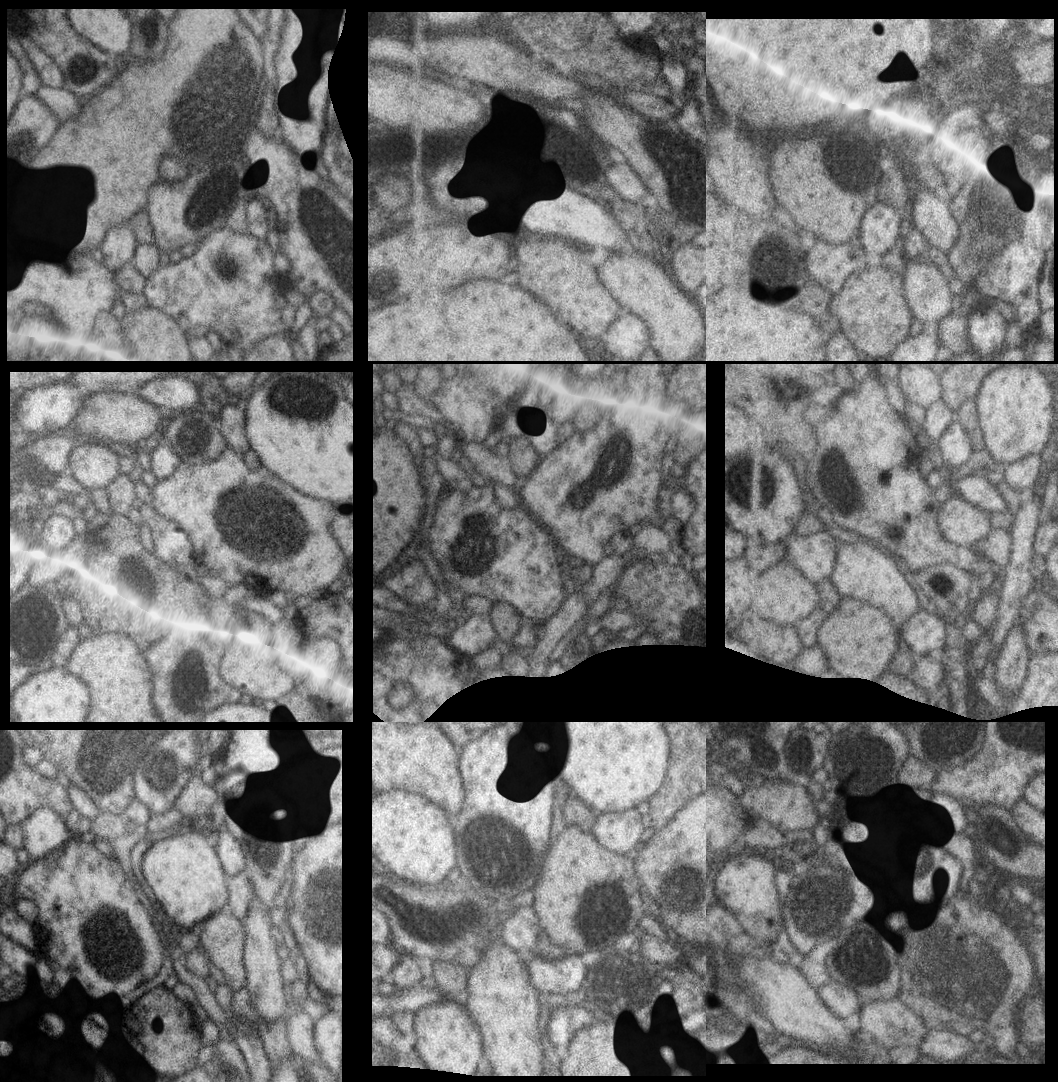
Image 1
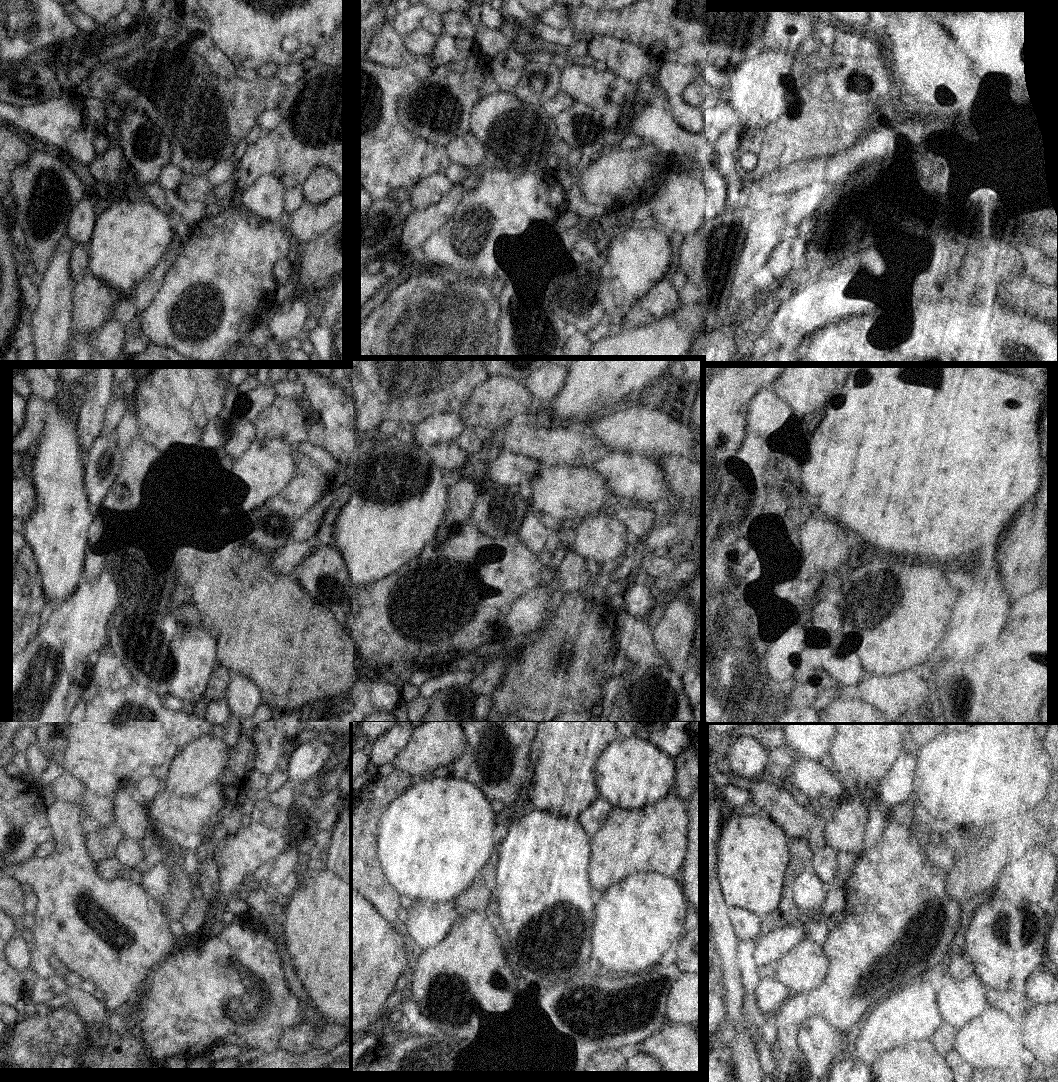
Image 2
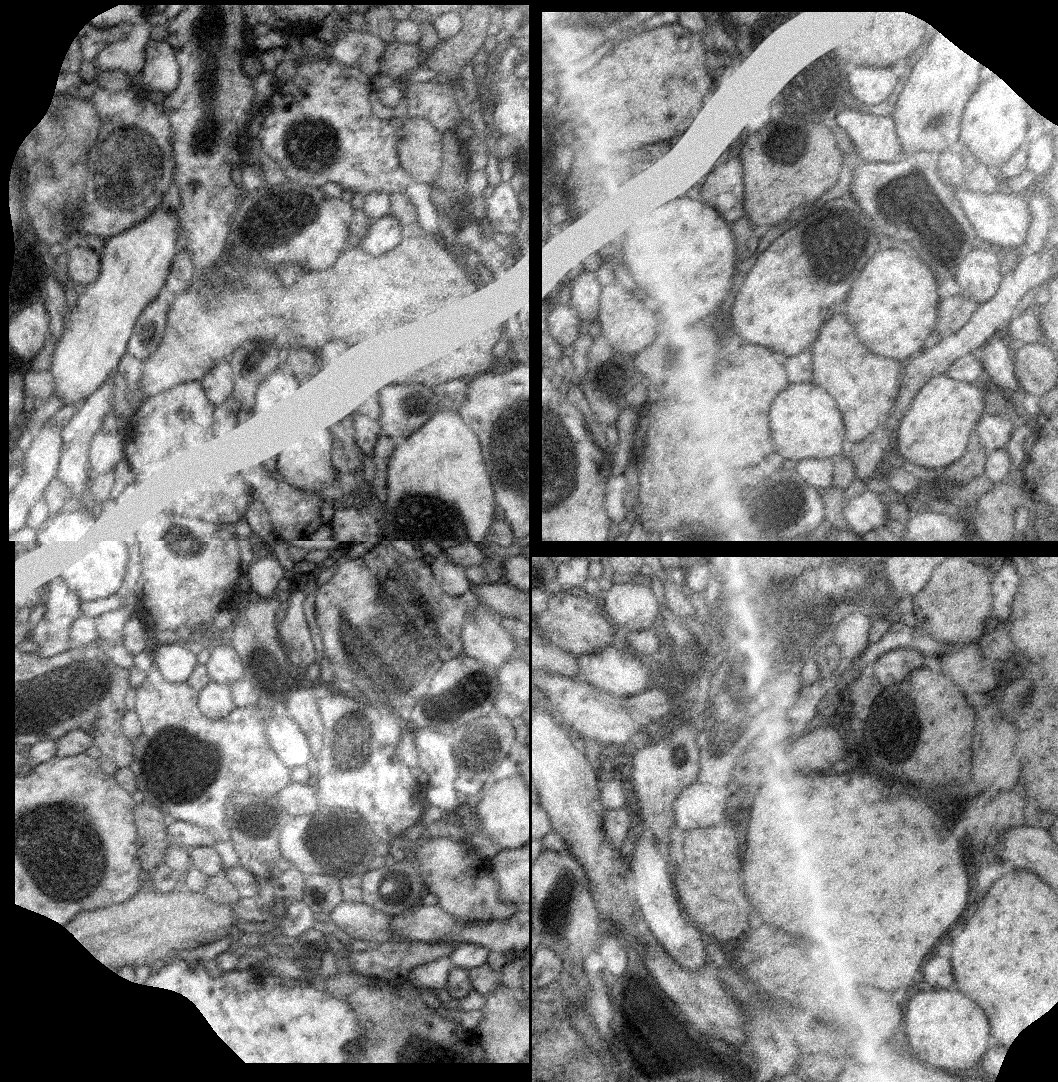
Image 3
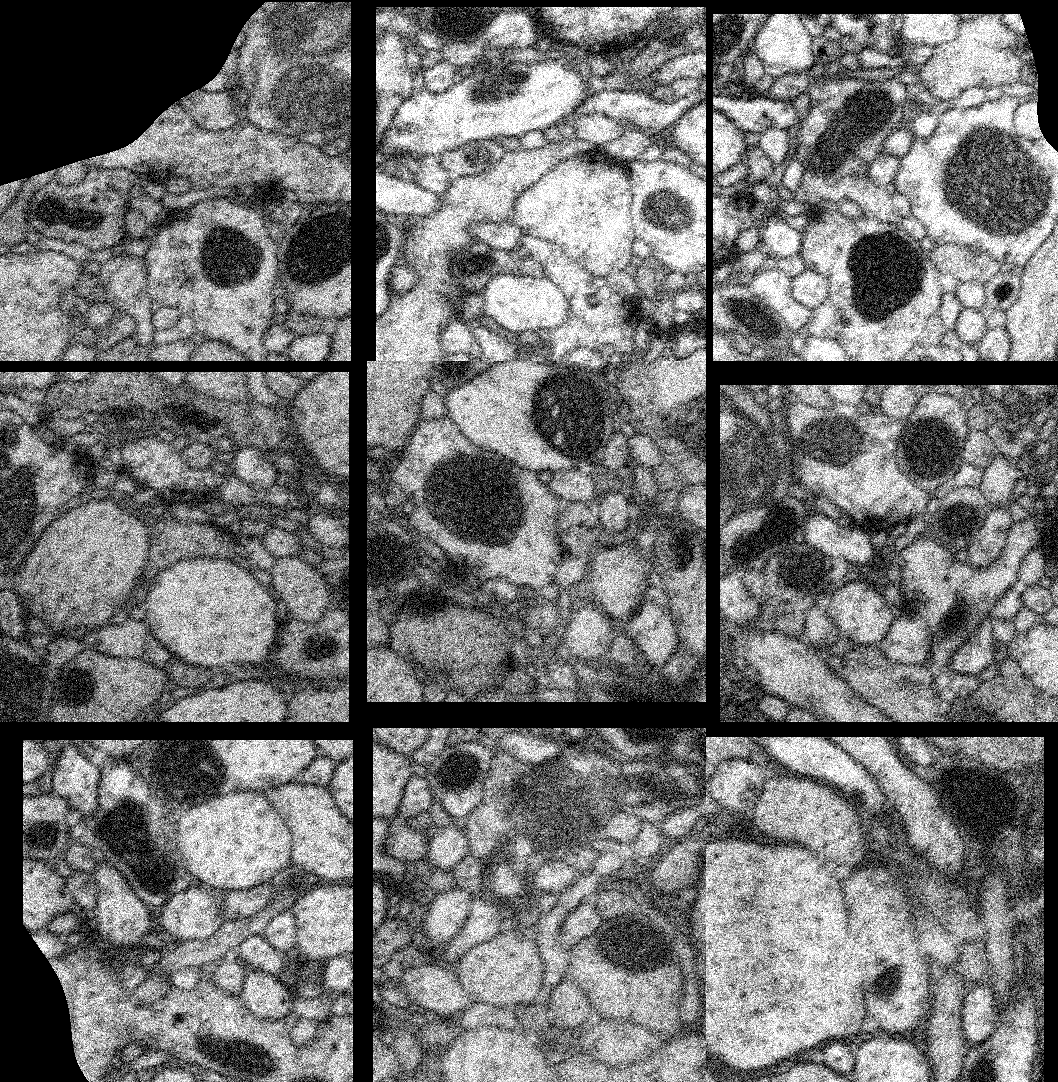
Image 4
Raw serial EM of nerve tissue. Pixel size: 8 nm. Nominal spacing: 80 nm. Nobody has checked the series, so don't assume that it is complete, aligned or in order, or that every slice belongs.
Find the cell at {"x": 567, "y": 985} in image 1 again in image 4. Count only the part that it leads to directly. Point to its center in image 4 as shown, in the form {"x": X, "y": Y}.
{"x": 75, "y": 779}

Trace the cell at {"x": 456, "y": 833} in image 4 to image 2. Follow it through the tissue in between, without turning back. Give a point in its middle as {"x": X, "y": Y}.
{"x": 747, "y": 756}

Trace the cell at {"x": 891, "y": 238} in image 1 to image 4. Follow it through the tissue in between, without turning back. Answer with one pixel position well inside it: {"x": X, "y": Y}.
{"x": 580, "y": 923}

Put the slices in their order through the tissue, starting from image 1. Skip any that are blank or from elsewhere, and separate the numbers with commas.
1, 2, 3, 4

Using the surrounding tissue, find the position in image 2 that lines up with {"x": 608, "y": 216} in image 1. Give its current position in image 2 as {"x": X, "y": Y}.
{"x": 797, "y": 296}

